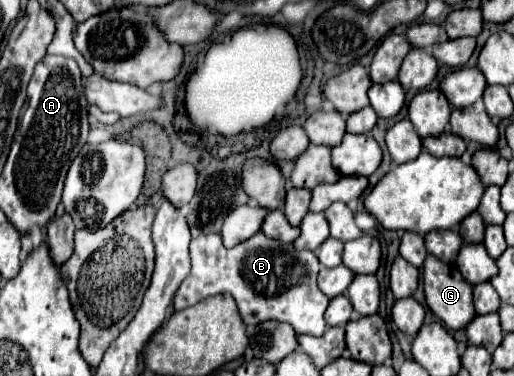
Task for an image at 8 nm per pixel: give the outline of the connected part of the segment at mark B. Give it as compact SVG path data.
M263 232L231 250L223 246L221 234L199 234L191 240L191 264L189 276L175 294L175 310L193 306L207 296L229 292L243 314L243 322L251 328L265 320L277 320L291 324L297 334L321 336L325 332L323 314L329 298L317 286L321 264L315 252L299 252L293 244L267 238Z

